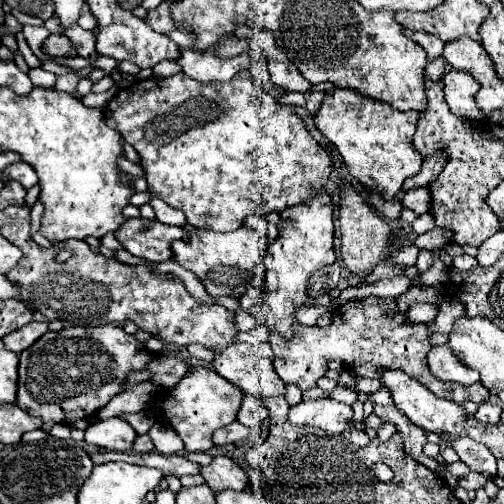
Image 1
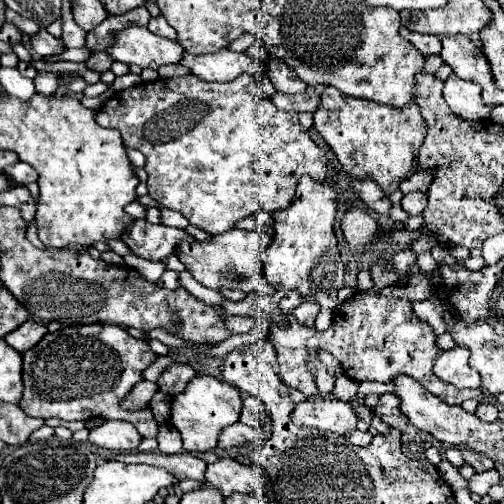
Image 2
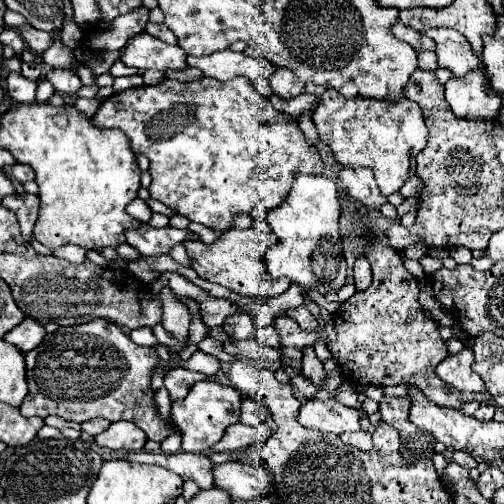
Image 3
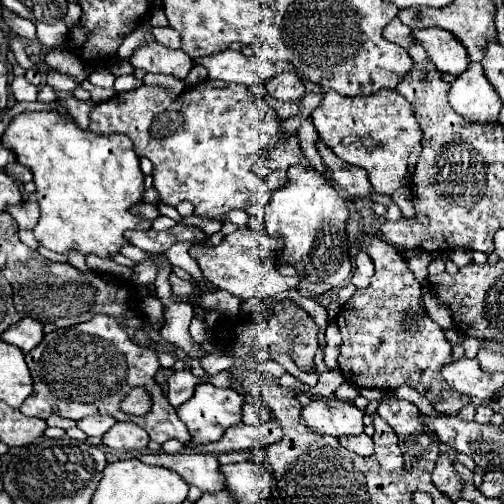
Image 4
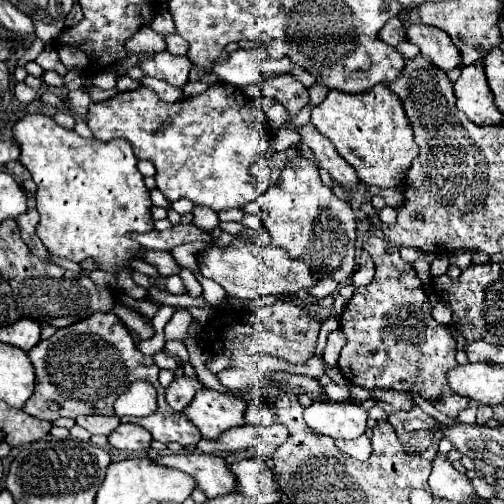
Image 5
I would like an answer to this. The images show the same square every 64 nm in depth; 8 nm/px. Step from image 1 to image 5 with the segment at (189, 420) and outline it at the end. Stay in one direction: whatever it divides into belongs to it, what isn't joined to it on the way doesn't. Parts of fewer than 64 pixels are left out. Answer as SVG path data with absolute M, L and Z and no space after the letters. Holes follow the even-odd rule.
M200 390L184 414L200 428L202 438L214 440L232 426L244 426L246 402L216 390Z

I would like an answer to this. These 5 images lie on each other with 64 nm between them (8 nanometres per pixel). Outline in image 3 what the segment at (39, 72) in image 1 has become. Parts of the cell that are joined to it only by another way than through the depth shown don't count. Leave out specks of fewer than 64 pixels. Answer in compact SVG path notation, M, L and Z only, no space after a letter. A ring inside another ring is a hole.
M40 80L38 82L38 94L36 94L36 100L38 102L48 102L48 98L54 94L54 86L48 82L48 80Z

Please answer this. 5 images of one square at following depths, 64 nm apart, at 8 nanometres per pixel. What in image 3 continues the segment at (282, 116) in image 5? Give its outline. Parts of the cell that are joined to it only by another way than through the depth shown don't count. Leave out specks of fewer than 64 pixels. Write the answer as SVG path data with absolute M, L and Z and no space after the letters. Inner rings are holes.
M304 92L304 94L300 94L300 96L288 98L288 100L272 94L268 100L272 102L272 106L274 106L278 112L284 112L284 114L288 114L288 116L300 116L304 110L314 108L320 98L314 96L314 94L306 94L306 92Z

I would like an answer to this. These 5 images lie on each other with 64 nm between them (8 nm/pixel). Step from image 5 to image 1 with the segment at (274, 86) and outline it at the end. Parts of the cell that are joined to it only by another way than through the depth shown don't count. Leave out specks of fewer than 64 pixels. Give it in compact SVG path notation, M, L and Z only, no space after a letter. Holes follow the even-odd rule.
M262 30L254 34L254 42L262 48L262 52L268 58L268 72L270 72L270 80L274 86L286 92L308 92L312 88L312 84L308 84L308 80L304 80L304 76L296 72L296 66L274 44L272 32Z

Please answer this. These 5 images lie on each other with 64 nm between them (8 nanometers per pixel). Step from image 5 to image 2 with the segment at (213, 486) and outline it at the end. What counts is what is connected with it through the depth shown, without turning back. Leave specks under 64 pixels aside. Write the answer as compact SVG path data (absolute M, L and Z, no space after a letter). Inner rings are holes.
M130 452L130 454L118 454L112 456L112 460L122 460L122 462L132 462L132 464L150 464L150 466L162 466L166 468L170 474L174 474L178 480L184 478L192 478L198 480L202 484L206 484L204 472L206 472L206 462L192 456L192 454L160 454L160 452L152 452L152 454L144 454L144 452Z

